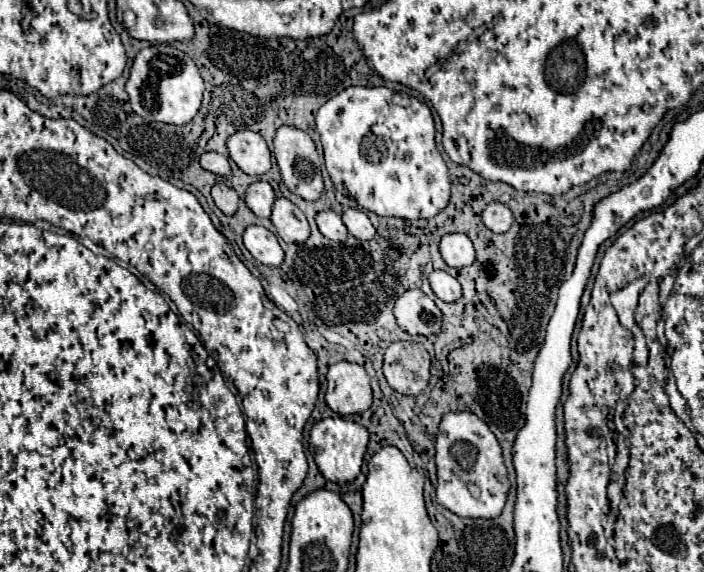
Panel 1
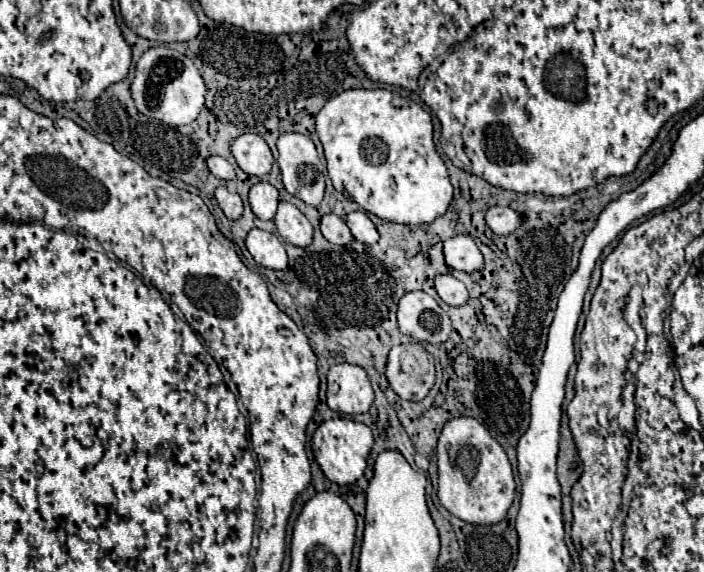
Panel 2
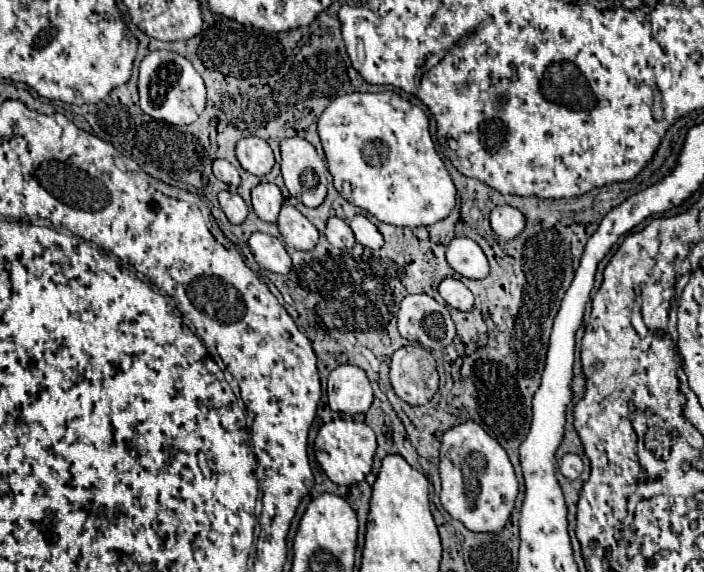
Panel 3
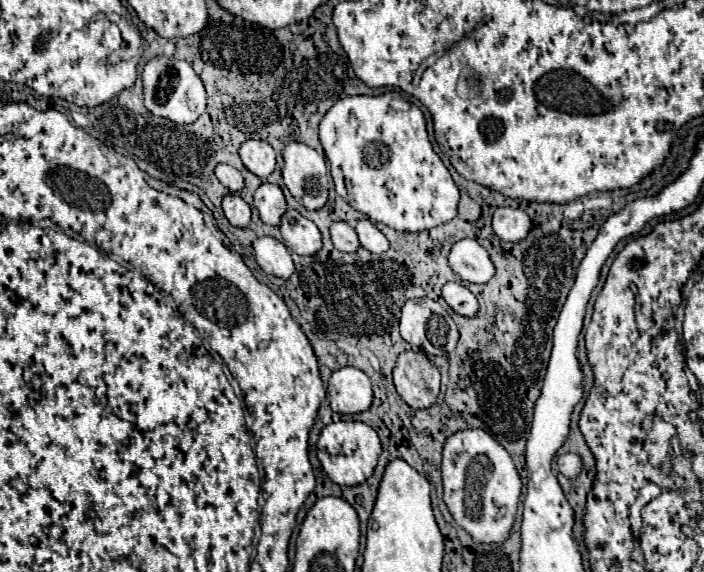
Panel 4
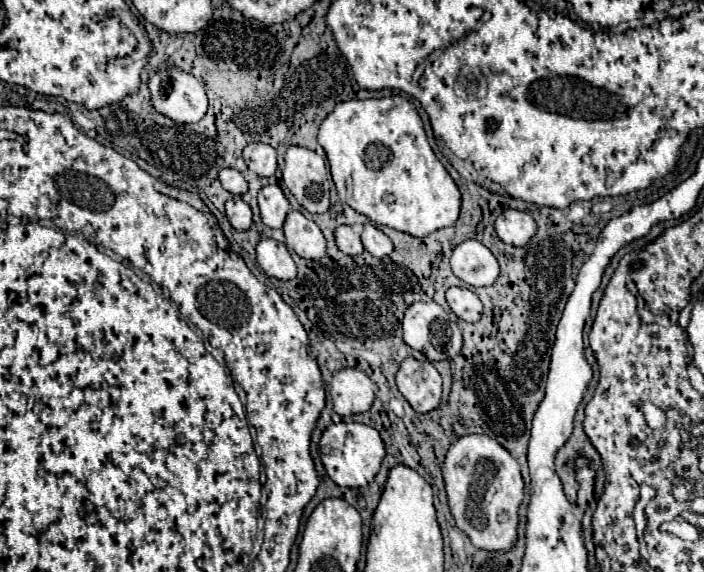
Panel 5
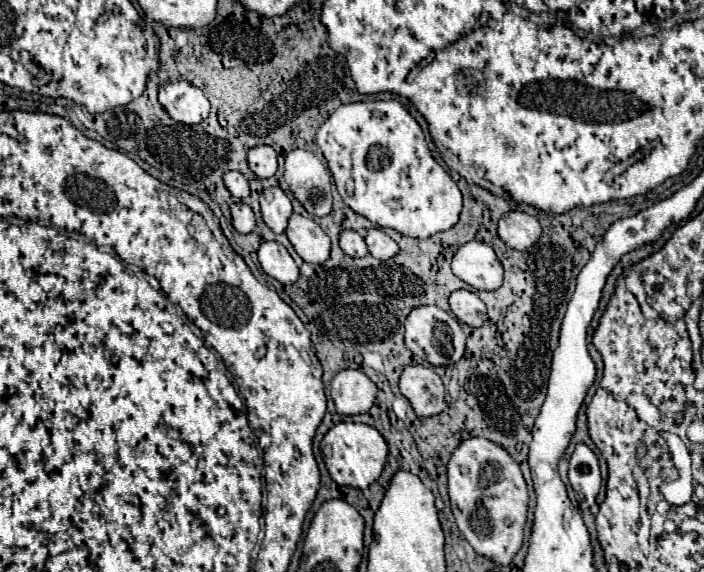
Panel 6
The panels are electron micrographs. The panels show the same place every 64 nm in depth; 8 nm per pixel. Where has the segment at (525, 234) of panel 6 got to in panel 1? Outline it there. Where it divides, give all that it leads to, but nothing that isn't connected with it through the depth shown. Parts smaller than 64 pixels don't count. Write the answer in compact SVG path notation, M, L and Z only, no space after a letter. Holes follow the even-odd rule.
M500 202L488 204L486 210L482 212L482 220L484 220L486 228L490 228L496 234L508 232L512 228L512 224L514 224L514 216L512 216L510 208L500 204Z

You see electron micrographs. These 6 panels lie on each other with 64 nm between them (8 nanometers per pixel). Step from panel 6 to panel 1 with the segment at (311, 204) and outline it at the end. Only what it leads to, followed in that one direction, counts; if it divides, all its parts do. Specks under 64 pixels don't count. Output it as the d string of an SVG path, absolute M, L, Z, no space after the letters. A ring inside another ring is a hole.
M290 126L278 128L276 138L274 138L274 156L278 160L282 180L292 194L296 194L304 200L310 200L310 202L314 202L322 196L322 192L324 192L324 180L322 180L322 170L320 170L322 164L320 164L316 146L306 132L298 130L298 128L290 128Z

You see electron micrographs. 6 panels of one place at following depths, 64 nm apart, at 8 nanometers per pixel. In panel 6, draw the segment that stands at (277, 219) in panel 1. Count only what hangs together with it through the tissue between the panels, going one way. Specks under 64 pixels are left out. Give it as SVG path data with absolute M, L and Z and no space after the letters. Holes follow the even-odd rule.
M294 214L288 222L286 236L304 262L324 264L330 258L330 238L312 218Z

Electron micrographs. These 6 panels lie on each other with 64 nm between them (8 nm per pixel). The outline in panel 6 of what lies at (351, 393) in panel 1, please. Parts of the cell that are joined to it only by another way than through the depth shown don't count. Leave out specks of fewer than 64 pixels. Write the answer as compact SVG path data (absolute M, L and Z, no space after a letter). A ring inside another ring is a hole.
M340 370L332 380L336 412L344 416L364 414L376 400L376 384L360 370Z

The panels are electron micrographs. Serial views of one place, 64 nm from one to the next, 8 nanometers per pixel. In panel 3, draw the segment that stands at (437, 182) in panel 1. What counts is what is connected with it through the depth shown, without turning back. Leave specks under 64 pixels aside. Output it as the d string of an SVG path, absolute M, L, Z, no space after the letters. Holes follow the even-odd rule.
M354 92L332 100L318 120L318 134L326 152L328 170L334 178L334 188L338 188L342 196L376 220L402 228L418 228L436 224L438 220L448 218L454 210L456 186L434 150L428 130L428 116L420 106L414 106L397 93Z

